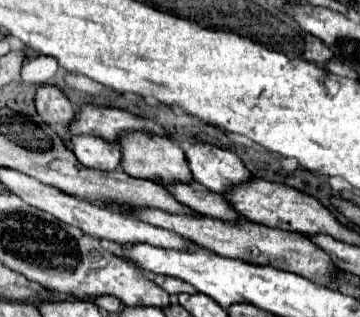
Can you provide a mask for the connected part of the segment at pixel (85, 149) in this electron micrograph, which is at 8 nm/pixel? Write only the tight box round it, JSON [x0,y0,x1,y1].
[72,135,122,171]

